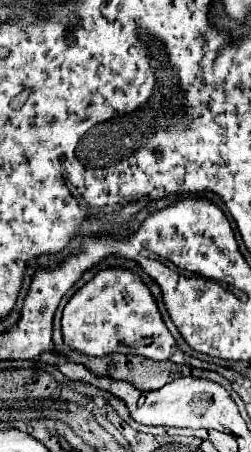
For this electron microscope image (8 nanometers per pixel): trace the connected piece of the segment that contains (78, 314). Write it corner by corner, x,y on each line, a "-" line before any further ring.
105,269
79,289
63,309
63,343
81,355
103,357
111,353
143,355
151,361
169,361
177,351
155,299
147,285
131,271

